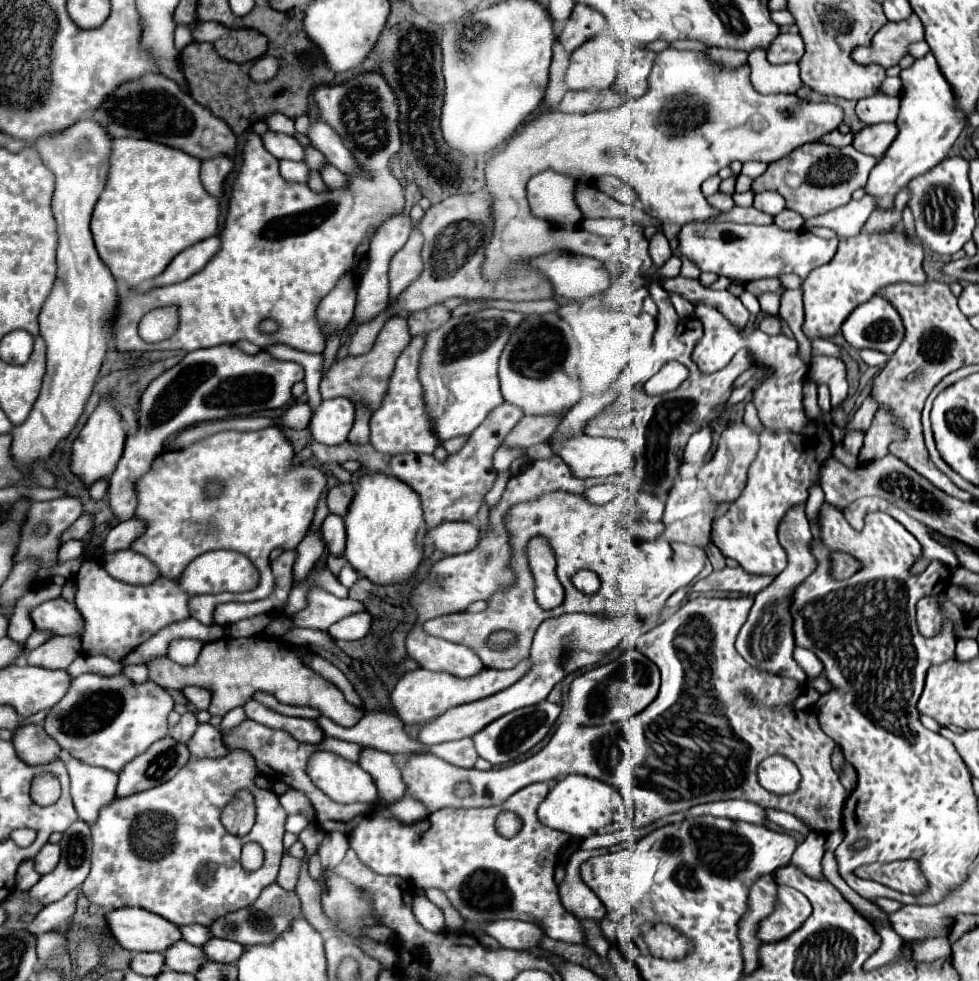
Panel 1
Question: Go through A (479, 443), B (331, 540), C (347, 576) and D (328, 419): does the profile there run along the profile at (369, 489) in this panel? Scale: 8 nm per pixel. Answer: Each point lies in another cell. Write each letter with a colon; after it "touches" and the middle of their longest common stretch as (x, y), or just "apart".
A: touches (415, 494)
B: touches (345, 534)
C: touches (354, 569)
D: apart

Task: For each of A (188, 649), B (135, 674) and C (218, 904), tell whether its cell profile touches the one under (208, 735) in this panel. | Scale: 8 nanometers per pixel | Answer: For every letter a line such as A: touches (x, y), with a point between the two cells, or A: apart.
A: apart
B: apart
C: touches (210, 758)

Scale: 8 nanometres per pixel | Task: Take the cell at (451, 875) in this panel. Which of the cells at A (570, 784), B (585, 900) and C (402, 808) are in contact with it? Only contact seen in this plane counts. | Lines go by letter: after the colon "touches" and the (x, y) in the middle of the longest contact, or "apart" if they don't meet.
A: touches (546, 824)
B: touches (563, 905)
C: touches (415, 821)

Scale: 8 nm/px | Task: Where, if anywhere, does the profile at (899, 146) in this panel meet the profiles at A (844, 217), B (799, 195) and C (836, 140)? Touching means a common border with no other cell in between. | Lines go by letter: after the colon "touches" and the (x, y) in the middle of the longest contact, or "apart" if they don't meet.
A: touches (873, 198)
B: touches (869, 173)
C: apart

